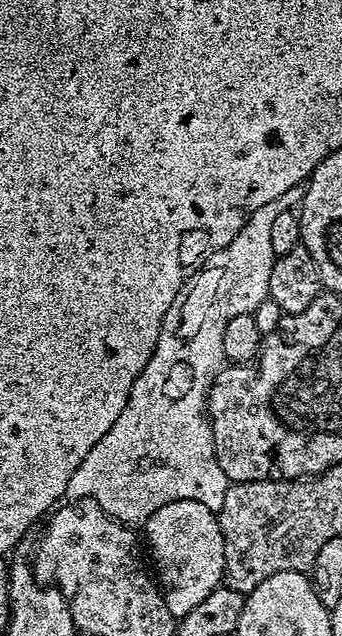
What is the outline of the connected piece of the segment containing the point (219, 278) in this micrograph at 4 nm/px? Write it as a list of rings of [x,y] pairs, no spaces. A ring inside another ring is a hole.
[[[302,188],[290,189],[273,203],[257,207],[257,211],[251,213],[247,224],[237,231],[230,243],[209,258],[208,263],[215,265],[215,269],[198,269],[183,286],[177,299],[173,299],[169,311],[165,311],[161,335],[157,335],[157,347],[149,363],[145,363],[141,375],[137,375],[133,391],[129,391],[125,411],[121,411],[117,423],[113,423],[113,427],[101,435],[101,443],[97,443],[97,447],[93,447],[93,451],[81,459],[81,467],[73,471],[73,479],[69,479],[66,491],[68,498],[95,501],[110,517],[128,527],[146,526],[149,515],[153,515],[157,507],[177,499],[200,501],[205,503],[205,507],[216,511],[221,503],[225,503],[229,482],[225,471],[221,471],[217,463],[211,422],[206,414],[211,384],[225,365],[221,335],[225,335],[225,323],[229,323],[231,313],[239,315],[239,309],[243,309],[243,293],[267,293],[263,285],[269,285],[269,273],[255,273],[255,261],[259,261],[259,257],[267,257],[267,249],[273,249],[273,243],[269,243],[273,219],[294,210],[302,199]]]

